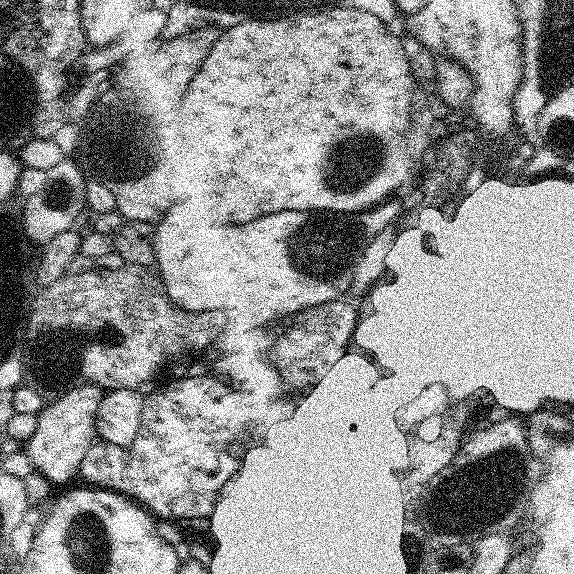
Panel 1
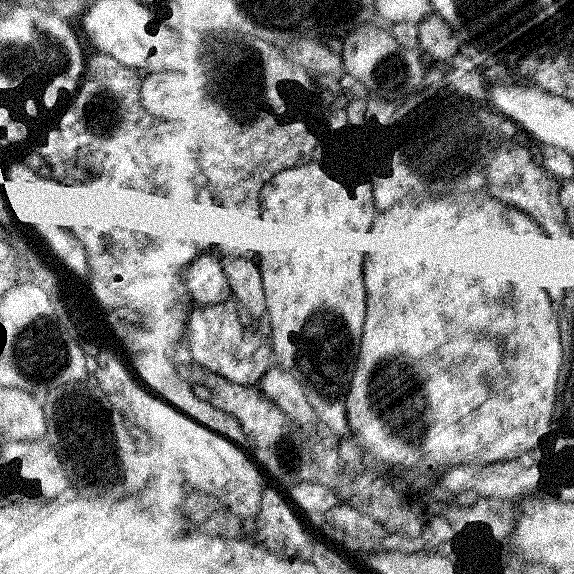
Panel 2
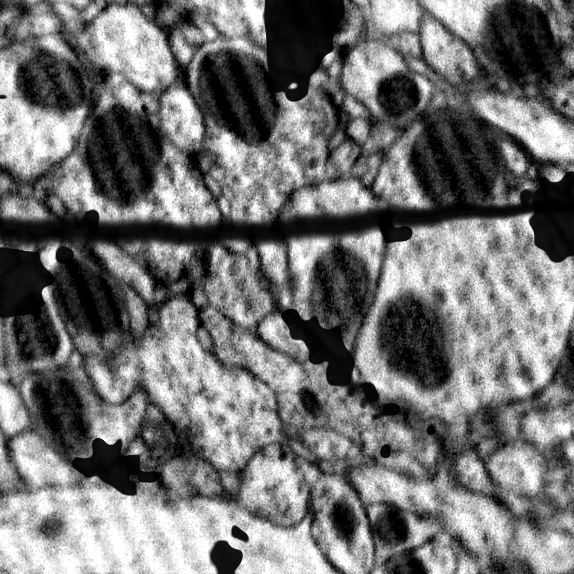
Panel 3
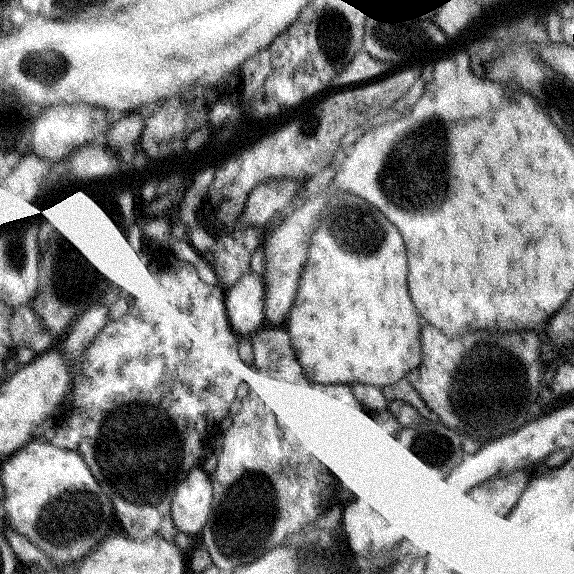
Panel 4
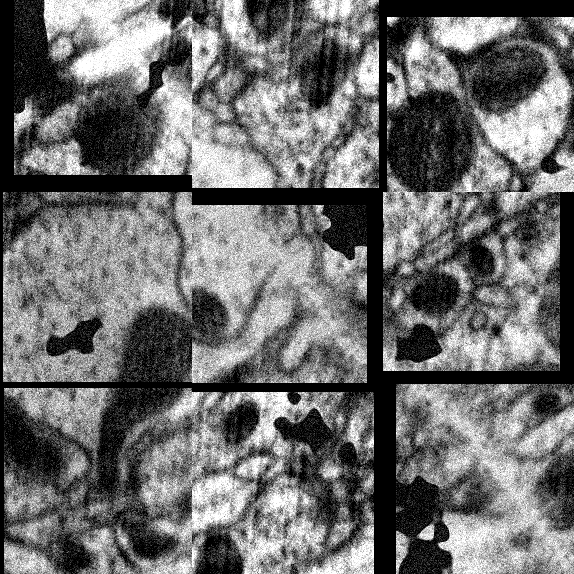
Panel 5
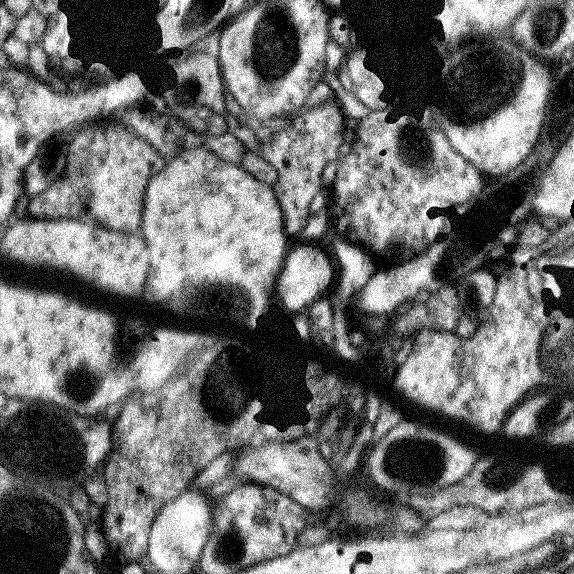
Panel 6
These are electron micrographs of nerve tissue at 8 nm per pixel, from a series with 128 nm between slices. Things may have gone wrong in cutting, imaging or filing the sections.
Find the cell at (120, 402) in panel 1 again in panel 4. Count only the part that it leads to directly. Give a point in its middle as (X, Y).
(189, 506)

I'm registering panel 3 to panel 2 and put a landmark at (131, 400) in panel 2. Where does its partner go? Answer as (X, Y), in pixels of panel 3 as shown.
(115, 385)

